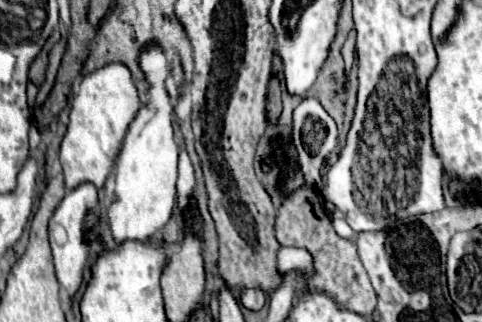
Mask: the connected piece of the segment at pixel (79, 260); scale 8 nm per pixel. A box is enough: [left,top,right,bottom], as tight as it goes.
[50,182,98,296]

